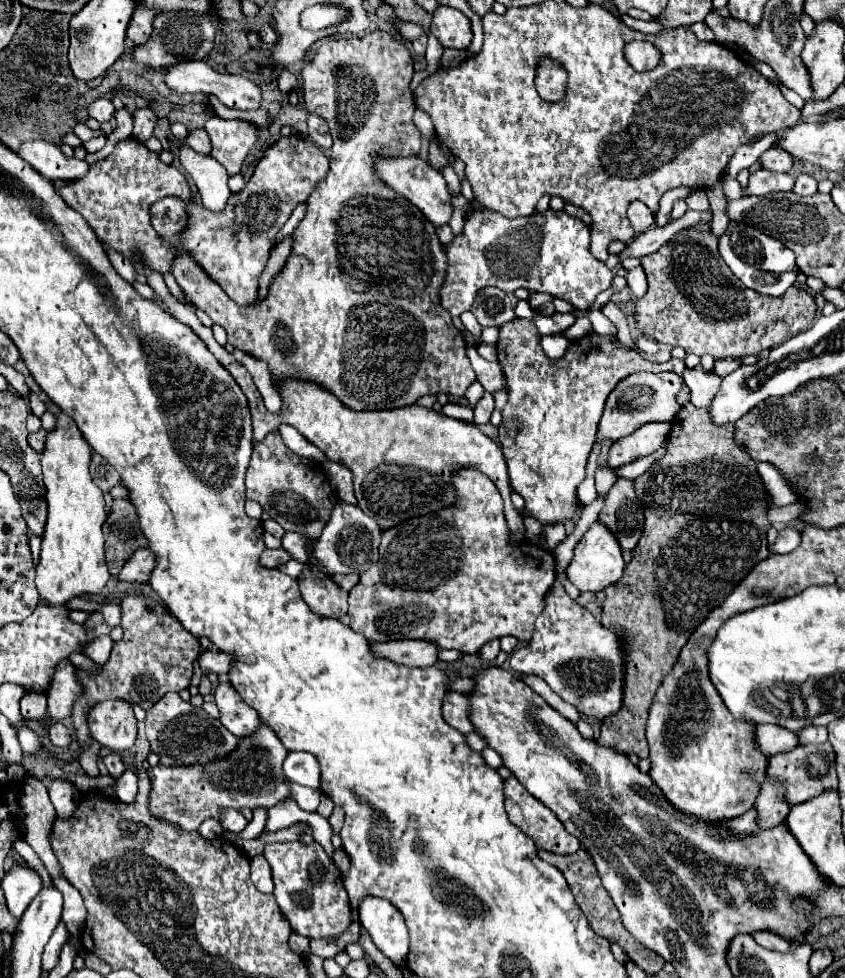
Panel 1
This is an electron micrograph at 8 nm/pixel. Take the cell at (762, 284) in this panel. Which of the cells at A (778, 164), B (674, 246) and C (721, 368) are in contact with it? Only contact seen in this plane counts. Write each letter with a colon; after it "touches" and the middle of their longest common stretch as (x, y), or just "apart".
A: apart
B: touches (739, 278)
C: apart

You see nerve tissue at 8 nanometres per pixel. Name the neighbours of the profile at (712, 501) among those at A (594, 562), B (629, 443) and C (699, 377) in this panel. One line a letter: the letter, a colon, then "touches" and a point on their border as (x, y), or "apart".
A: touches (617, 580)
B: touches (668, 434)
C: touches (697, 406)

